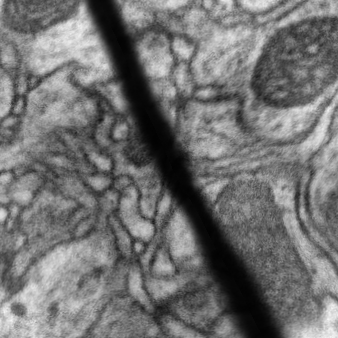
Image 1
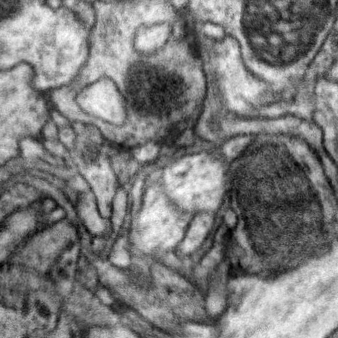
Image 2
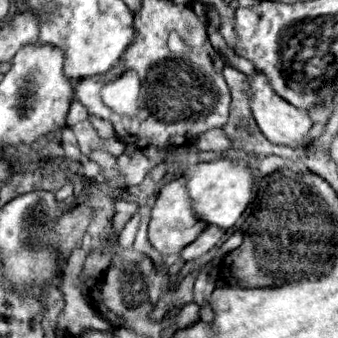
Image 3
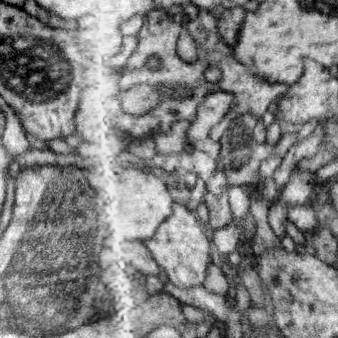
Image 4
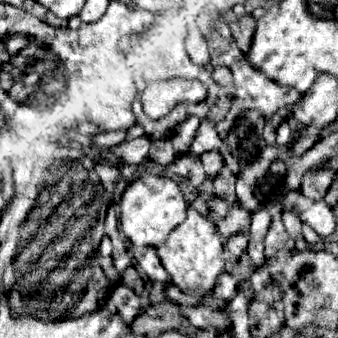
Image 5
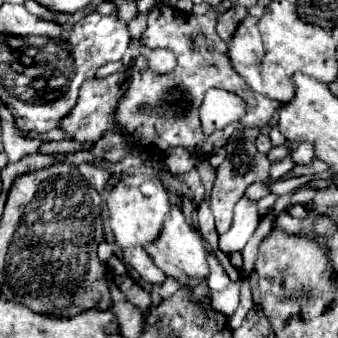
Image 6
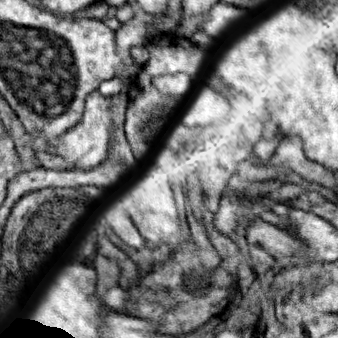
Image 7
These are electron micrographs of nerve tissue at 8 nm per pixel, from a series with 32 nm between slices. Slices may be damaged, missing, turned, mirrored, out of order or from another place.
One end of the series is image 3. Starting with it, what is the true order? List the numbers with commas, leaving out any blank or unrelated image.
3, 7, 2, 6, 1, 4, 5

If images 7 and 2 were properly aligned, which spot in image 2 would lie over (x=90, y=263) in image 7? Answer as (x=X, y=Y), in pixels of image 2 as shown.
(x=231, y=272)

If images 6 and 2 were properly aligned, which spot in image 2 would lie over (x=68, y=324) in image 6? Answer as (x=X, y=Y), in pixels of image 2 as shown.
(x=269, y=286)

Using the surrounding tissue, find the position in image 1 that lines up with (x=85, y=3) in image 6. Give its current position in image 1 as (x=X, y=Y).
(x=249, y=7)

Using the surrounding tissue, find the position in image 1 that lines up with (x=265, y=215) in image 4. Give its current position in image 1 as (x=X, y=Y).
(x=101, y=206)

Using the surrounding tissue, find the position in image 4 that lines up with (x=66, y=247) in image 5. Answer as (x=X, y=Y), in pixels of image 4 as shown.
(x=59, y=266)

